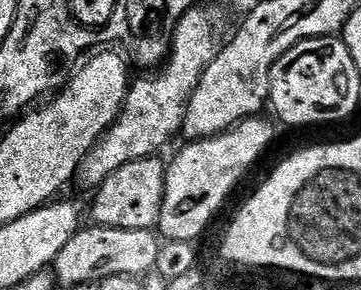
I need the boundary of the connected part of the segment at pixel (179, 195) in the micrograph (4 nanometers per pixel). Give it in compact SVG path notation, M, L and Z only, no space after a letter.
M254 116L238 122L237 125L216 134L214 138L198 138L186 141L185 147L173 158L173 163L168 163L165 171L165 195L161 197L161 208L157 216L157 226L160 233L168 241L183 241L192 243L195 238L209 226L209 221L221 210L225 197L237 186L237 181L256 164L261 158L261 153L269 146L273 138L273 130L264 122L264 117Z

